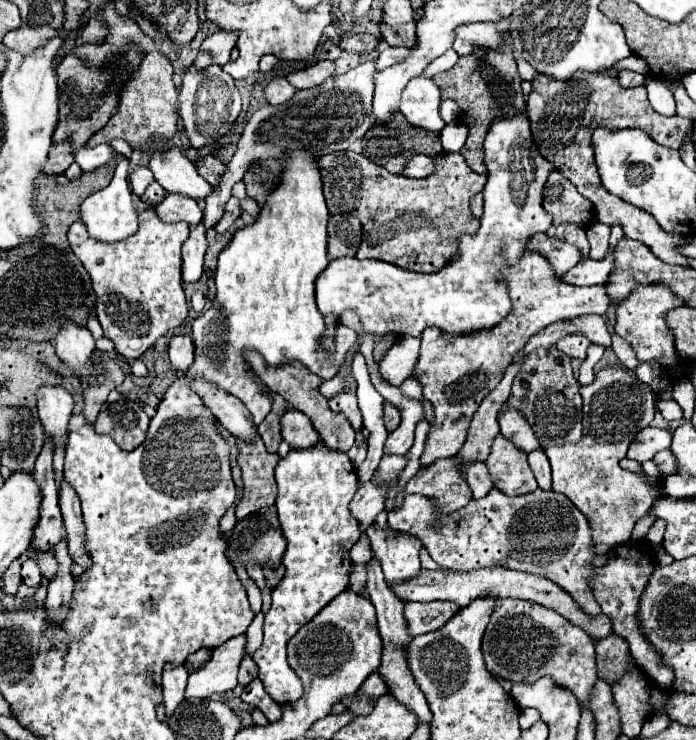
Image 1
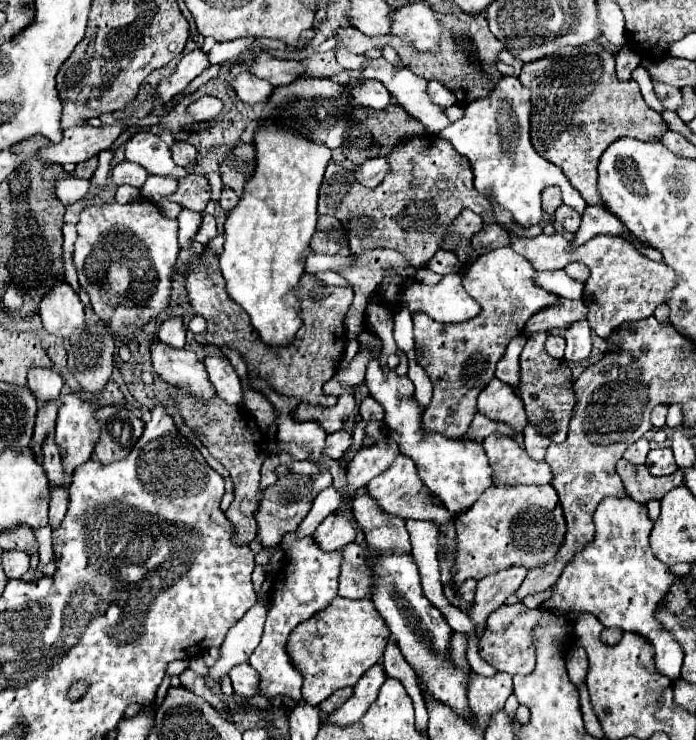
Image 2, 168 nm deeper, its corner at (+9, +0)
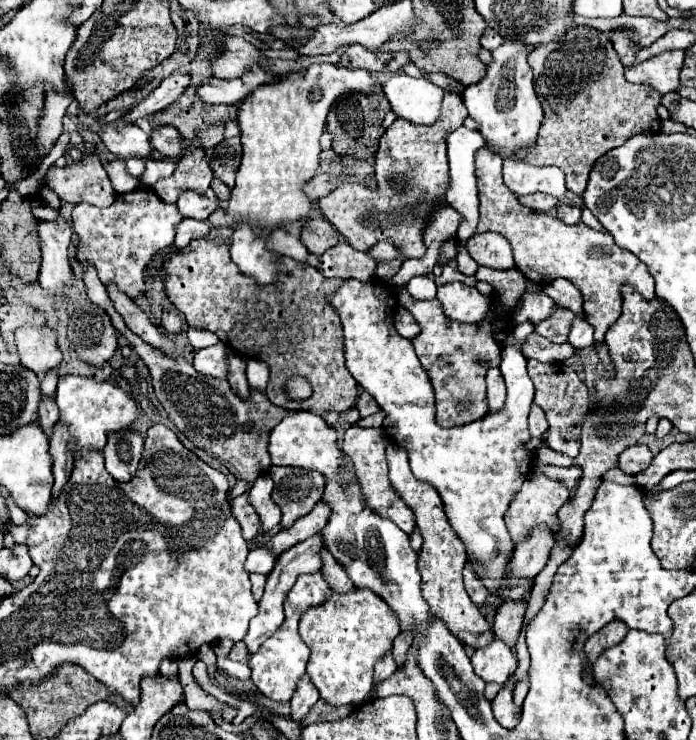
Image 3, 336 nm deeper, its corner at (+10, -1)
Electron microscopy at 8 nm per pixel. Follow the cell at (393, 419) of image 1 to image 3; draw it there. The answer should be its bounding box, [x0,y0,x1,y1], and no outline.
[356,391,380,417]

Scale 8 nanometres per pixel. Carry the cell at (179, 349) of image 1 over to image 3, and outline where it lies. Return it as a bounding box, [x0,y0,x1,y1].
[162,313,182,333]

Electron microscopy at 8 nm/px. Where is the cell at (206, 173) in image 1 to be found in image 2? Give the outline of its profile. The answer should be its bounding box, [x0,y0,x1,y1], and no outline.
[169,142,197,166]

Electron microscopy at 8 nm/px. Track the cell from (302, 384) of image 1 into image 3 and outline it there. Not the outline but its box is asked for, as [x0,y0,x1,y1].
[166,227,356,415]

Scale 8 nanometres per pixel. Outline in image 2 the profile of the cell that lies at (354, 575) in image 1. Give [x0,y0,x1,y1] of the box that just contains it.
[339,542,373,598]

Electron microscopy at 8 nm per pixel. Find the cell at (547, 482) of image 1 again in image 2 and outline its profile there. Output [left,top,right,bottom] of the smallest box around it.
[523,424,551,460]

